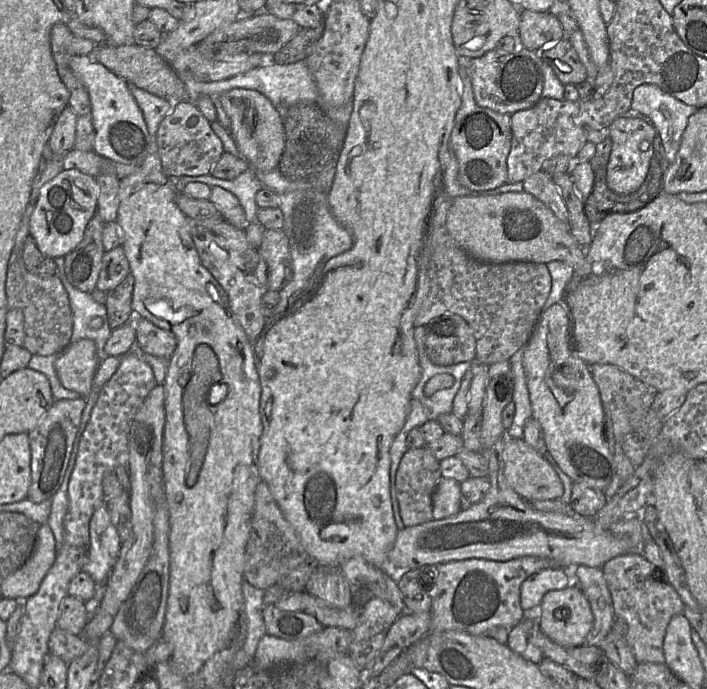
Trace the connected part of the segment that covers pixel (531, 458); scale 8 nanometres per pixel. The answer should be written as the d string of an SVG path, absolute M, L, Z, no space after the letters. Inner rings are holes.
M523 438L506 439L503 450L503 473L508 485L522 499L557 500L563 495L563 484L550 462Z

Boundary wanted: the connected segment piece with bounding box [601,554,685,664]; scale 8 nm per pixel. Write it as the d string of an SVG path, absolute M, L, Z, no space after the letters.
M640 554L614 557L601 568L611 593L615 617L627 623L625 640L638 663L665 664L663 641L673 616L683 613L685 605L668 583L665 572Z

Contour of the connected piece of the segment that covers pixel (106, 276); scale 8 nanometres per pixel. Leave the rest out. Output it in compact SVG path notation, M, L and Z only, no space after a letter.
M116 247L105 252L102 257L102 265L96 288L107 293L117 287L129 274L130 265L123 248Z

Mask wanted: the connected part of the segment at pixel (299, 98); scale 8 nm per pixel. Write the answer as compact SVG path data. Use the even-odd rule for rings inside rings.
M272 56L272 61L268 61L260 67L226 80L203 82L194 79L182 79L182 81L184 82L188 92L188 99L201 95L219 96L220 94L232 89L256 90L271 101L273 106L279 111L281 117L283 116L283 111L294 104L316 103L319 99L316 83L304 60L293 64L278 65L273 62Z

